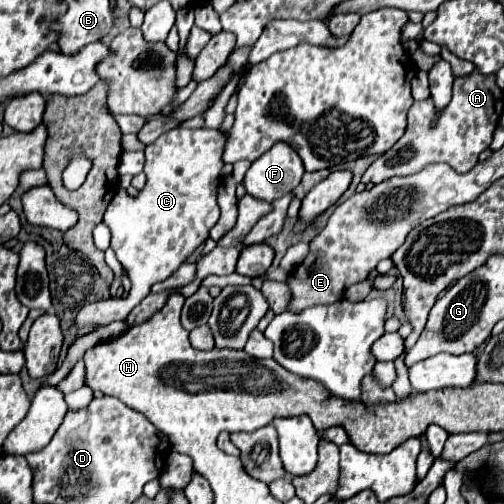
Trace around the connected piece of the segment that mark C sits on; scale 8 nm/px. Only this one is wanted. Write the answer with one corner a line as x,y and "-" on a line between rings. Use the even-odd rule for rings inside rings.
170,129
166,135
160,135
154,143
146,147
146,185
138,197
130,197
128,193
116,191
114,199
110,201
104,223
112,233
112,249
118,261
126,267
126,273
131,282
130,295
122,301
96,301
84,305
76,315
76,331
88,325
106,325
112,321
126,319
128,313
150,293
150,287
158,281
168,279
186,259
196,251
200,243
204,243
210,235
210,229
216,225
220,217
220,207
216,203
216,189
222,185
222,167
224,167
224,145
226,137
218,129

